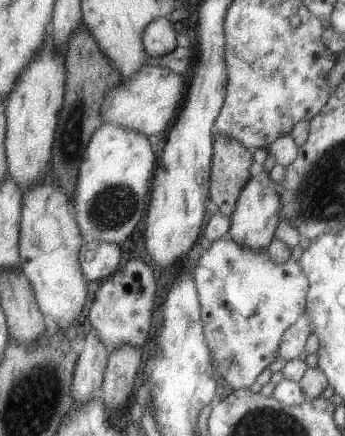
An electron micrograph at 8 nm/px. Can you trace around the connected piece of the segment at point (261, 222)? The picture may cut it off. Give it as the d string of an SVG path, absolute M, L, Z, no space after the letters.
M254 168L250 180L239 192L235 209L230 217L230 228L227 236L244 247L253 251L265 251L274 240L274 231L278 226L278 211L280 203L278 195L273 188L274 183L268 176L268 172Z

